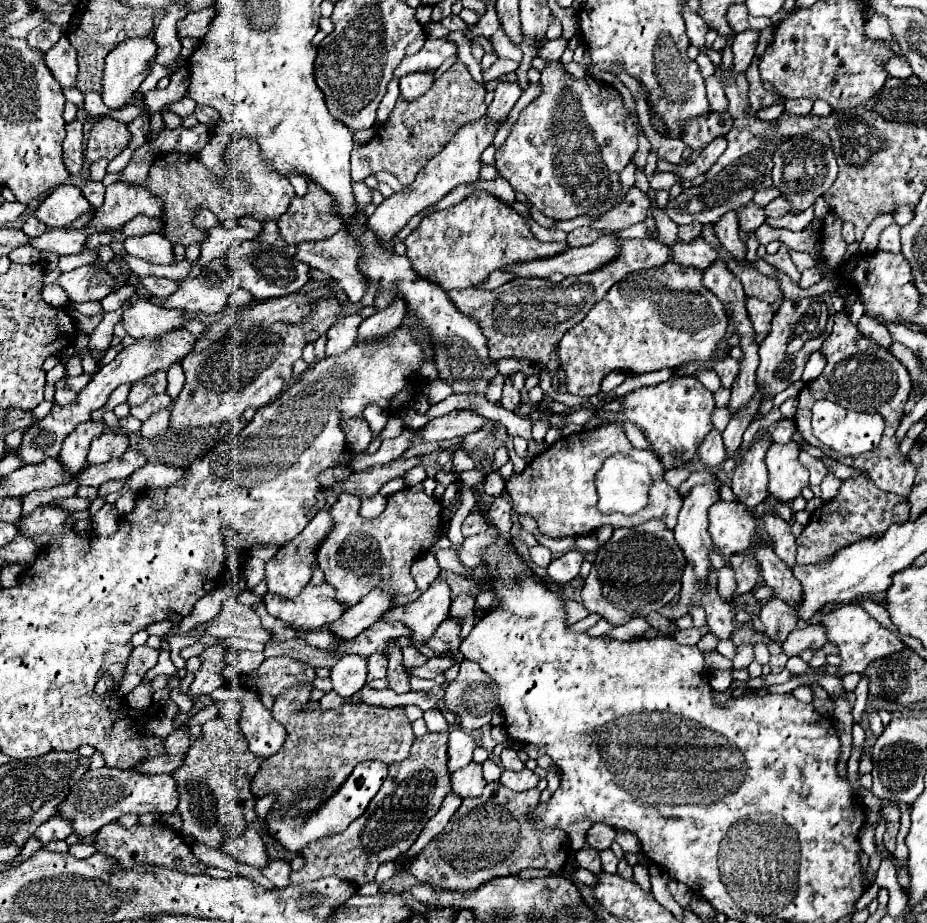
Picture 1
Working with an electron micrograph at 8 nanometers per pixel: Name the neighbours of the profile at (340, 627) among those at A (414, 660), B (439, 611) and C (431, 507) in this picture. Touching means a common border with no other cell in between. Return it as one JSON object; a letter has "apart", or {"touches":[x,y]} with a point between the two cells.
{"A":"apart","B":{"touches":[384,611]},"C":{"touches":[368,593]}}

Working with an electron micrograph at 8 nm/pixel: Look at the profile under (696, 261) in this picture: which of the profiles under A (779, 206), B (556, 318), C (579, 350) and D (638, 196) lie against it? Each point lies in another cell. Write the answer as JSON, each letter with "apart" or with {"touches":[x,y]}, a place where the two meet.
{"A":"apart","B":{"touches":[670,252]},"C":{"touches":[686,265]},"D":"apart"}

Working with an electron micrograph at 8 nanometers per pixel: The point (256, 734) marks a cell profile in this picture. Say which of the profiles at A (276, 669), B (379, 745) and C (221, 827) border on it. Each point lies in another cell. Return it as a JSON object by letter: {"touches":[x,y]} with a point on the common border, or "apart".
{"A":{"touches":[249,690]},"B":{"touches":[286,734]},"C":{"touches":[251,750]}}

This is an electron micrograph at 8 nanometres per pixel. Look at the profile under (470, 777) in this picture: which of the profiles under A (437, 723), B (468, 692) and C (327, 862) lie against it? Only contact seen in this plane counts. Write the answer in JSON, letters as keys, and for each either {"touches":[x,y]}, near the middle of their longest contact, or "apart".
{"A":"apart","B":"apart","C":{"touches":[448,784]}}

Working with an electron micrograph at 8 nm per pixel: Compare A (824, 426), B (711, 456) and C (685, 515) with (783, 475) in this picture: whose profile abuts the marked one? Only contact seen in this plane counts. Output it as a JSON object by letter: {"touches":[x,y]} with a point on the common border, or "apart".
{"A":"apart","B":"apart","C":"apart"}

